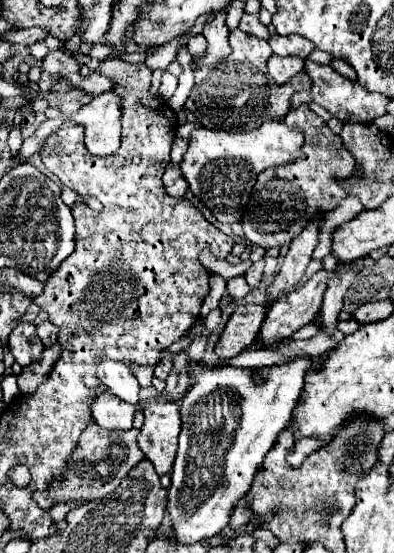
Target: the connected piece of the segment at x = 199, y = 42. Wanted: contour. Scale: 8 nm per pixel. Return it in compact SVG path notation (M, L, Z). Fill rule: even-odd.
M201 34L195 36L195 38L191 38L189 44L187 44L187 52L191 56L191 62L195 62L197 58L201 58L205 54L205 50L207 50L207 42L205 42L205 38Z

